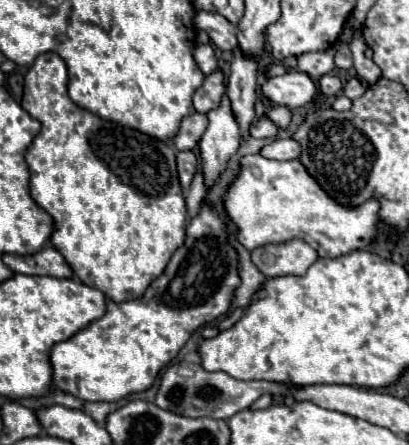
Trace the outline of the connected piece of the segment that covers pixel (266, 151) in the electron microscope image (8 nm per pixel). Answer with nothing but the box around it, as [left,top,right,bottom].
[261,139,301,159]

